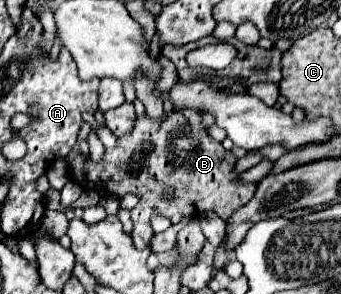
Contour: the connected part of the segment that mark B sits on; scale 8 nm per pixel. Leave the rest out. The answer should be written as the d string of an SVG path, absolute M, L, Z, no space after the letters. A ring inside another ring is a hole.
M185 108L173 110L173 120L171 116L165 116L163 120L155 120L147 114L137 116L133 130L123 138L117 138L117 146L105 150L99 162L93 162L87 154L77 152L73 162L69 162L69 176L81 186L103 186L115 198L123 198L125 194L139 196L139 204L131 210L131 218L135 224L133 244L143 250L153 234L151 214L155 208L161 216L171 218L175 224L185 216L195 216L209 210L227 220L237 208L247 204L253 198L257 184L245 186L239 182L235 164L237 158L219 142L209 138L209 128L201 122L201 114ZM165 186L175 188L175 200L161 200L161 190Z

